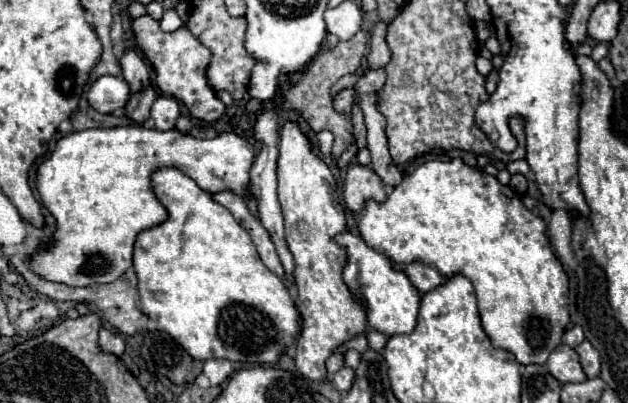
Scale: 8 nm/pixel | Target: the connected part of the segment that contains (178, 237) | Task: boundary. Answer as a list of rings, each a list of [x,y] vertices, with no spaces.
[[[161,168],[157,170],[153,176],[151,176],[151,182],[153,182],[153,188],[155,188],[155,194],[157,198],[161,200],[161,204],[167,208],[169,212],[169,218],[167,222],[155,226],[155,228],[149,228],[149,230],[143,230],[139,236],[137,236],[137,242],[135,242],[135,254],[133,254],[133,266],[135,266],[135,272],[137,272],[137,278],[139,278],[139,296],[141,296],[141,312],[147,314],[149,318],[157,320],[159,328],[163,332],[167,332],[173,340],[177,340],[191,358],[195,360],[209,360],[209,358],[225,358],[229,362],[243,362],[243,364],[275,364],[279,360],[281,354],[285,354],[293,344],[295,340],[299,338],[301,334],[301,314],[285,286],[285,282],[273,274],[271,270],[267,270],[255,250],[255,244],[249,236],[249,232],[233,218],[233,214],[221,206],[219,202],[213,200],[213,196],[205,190],[201,190],[187,174],[183,174],[181,170],[177,168]]]

